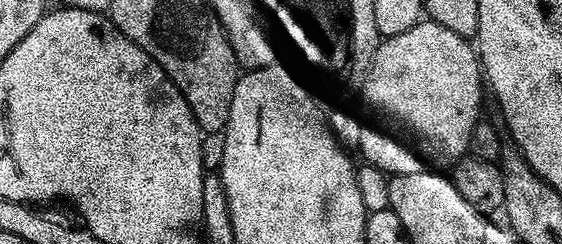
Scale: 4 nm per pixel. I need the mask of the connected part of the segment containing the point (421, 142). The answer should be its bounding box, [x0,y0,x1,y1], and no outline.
[358,18,486,176]

